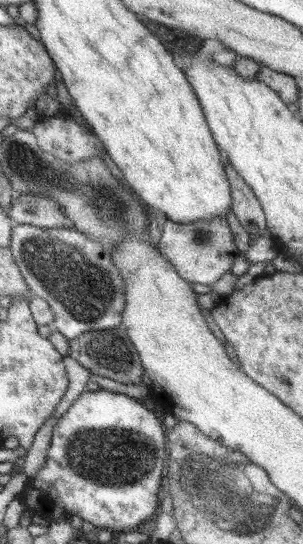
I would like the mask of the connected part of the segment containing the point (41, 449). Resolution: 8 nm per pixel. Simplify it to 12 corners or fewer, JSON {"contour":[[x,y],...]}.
{"contour":[[48,419],[26,451],[23,474],[31,479],[45,467],[52,431]]}

